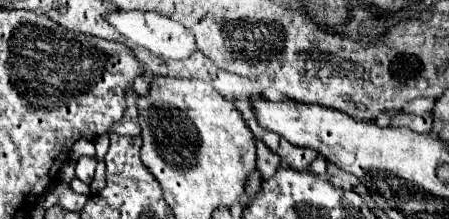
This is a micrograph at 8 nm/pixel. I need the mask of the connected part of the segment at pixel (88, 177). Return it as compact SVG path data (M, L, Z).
M79 157L77 165L75 165L75 177L79 177L83 183L91 183L95 165L97 165L95 157Z

